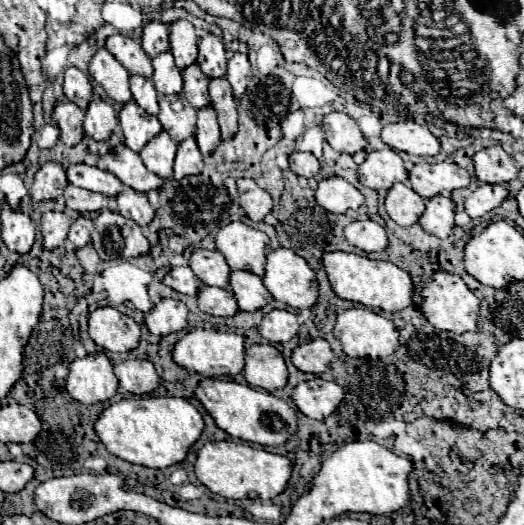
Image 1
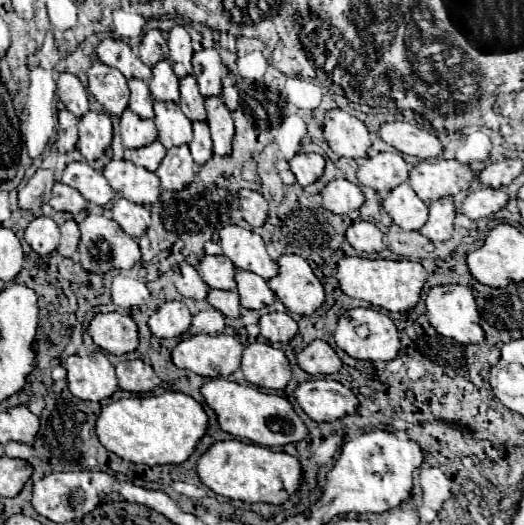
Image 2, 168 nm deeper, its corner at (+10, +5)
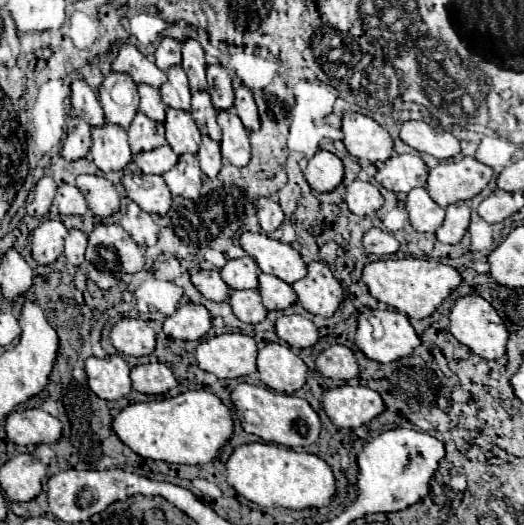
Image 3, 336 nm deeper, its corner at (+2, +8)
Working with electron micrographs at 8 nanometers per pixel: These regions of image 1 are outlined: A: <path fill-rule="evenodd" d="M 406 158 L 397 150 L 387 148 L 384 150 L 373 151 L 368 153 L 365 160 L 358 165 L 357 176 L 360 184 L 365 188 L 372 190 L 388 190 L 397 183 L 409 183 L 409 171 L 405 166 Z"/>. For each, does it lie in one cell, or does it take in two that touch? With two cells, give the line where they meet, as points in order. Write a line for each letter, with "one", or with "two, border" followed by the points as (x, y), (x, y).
A: one

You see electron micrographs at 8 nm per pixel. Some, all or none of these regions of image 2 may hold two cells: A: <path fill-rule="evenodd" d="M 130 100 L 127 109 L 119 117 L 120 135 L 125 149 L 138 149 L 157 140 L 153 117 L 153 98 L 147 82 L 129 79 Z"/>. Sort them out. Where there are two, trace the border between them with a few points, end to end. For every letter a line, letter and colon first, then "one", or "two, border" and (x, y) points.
A: two, border (128, 108), (142, 118), (152, 119)

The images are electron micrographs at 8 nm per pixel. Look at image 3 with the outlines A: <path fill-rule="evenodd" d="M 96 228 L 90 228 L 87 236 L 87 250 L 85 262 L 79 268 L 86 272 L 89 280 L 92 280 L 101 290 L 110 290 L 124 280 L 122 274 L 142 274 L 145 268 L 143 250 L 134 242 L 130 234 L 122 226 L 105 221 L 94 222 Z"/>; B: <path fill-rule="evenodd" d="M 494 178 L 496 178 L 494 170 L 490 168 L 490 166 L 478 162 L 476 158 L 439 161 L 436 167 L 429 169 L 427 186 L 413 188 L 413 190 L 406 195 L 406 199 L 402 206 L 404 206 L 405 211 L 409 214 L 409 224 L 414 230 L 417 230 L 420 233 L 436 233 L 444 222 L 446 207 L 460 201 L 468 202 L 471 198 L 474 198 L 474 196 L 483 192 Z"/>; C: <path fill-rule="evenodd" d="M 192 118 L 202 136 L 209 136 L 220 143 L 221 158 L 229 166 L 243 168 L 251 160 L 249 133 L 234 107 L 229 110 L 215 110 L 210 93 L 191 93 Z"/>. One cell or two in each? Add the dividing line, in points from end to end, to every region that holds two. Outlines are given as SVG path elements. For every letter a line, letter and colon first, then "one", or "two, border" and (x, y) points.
A: one
B: two, border (425, 187), (427, 193), (444, 208)
C: two, border (218, 111), (216, 120), (221, 131), (220, 142)

